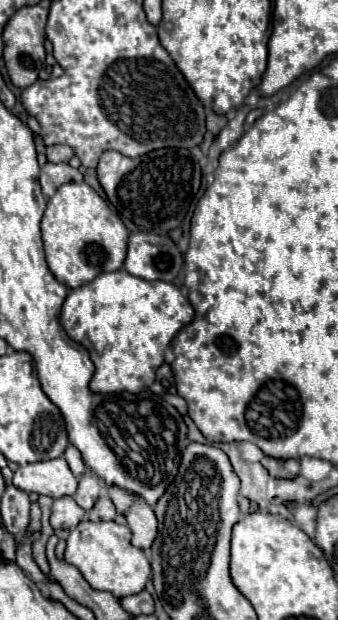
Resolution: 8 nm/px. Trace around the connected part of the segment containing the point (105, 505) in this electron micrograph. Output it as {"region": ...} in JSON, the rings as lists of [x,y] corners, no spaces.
{"region":[[[101,494],[101,498],[95,502],[95,506],[89,510],[89,520],[99,522],[99,520],[115,520],[117,512],[113,502],[109,500],[107,494]]]}

